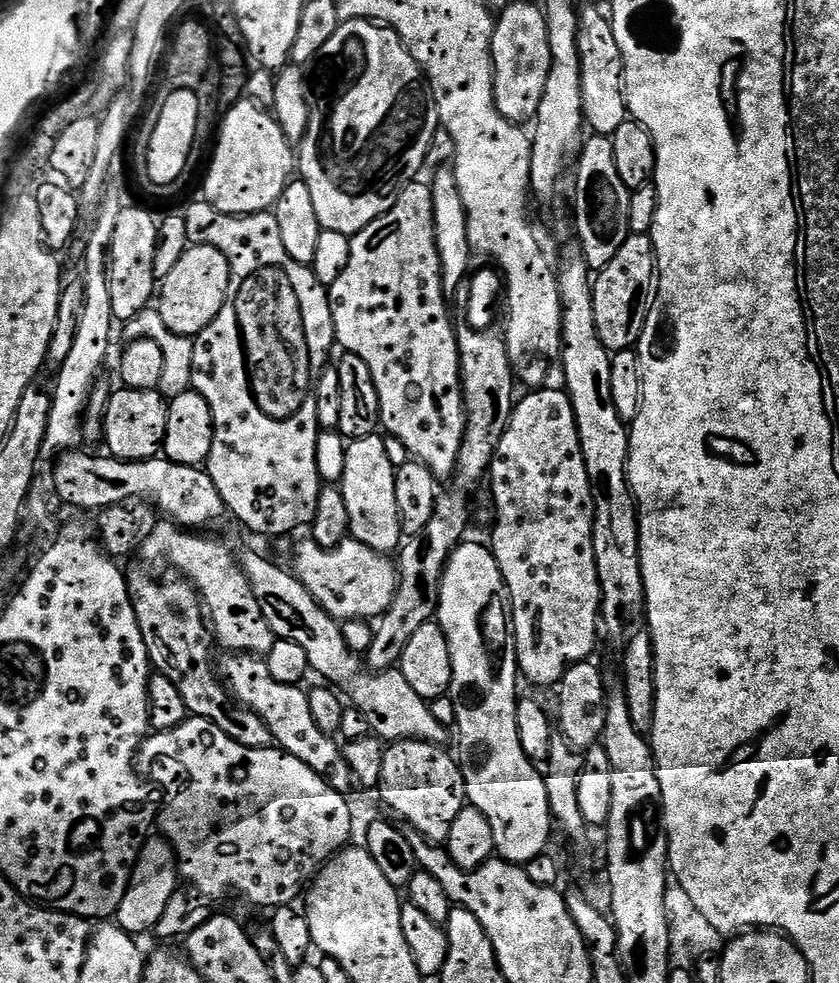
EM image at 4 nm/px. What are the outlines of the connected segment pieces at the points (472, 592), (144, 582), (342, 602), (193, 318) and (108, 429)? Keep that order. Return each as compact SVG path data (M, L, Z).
M462 542L453 550L448 559L448 565L442 578L440 587L440 604L436 608L435 619L438 621L441 630L446 634L446 642L450 646L450 662L452 663L452 686L450 695L454 702L454 714L456 715L455 735L460 735L460 748L464 751L464 760L462 759L462 771L464 774L464 795L467 803L471 807L482 810L486 814L486 822L490 822L490 830L494 830L495 855L499 859L510 862L511 864L525 865L529 864L534 858L545 855L549 851L548 839L554 832L554 821L552 819L552 807L550 798L546 798L546 782L544 781L544 772L541 771L533 760L526 758L522 750L522 742L518 742L518 714L516 713L516 676L518 680L518 665L516 662L516 638L512 635L512 600L508 597L506 582L502 578L502 570L498 570L498 562L494 558L491 547L480 544L468 544Z
M144 568L127 569L126 572L128 599L132 601L142 630L142 642L146 642L149 665L178 686L182 702L186 702L192 716L214 722L222 734L247 748L273 747L274 741L266 722L262 722L254 710L237 704L225 681L218 675L214 656L212 660L214 633L206 619L200 593L187 579L172 576L155 580Z
M310 538L296 548L294 574L310 590L314 602L341 622L350 620L375 621L384 611L396 593L398 568L387 555L376 552L370 546L354 539L346 539L337 548L323 548Z
M194 244L188 247L178 258L174 270L166 274L166 278L158 288L158 310L162 314L162 322L174 330L174 334L194 338L222 310L228 297L228 287L232 281L230 266L226 262L226 254L214 246Z
M117 387L109 395L104 415L104 434L107 455L114 460L155 460L161 455L166 438L166 418L169 401L159 391L134 390Z

